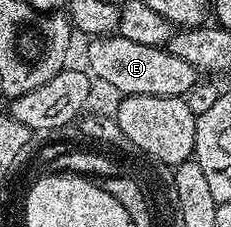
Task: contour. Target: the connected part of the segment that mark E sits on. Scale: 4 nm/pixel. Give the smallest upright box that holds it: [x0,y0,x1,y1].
[89,33,199,97]

